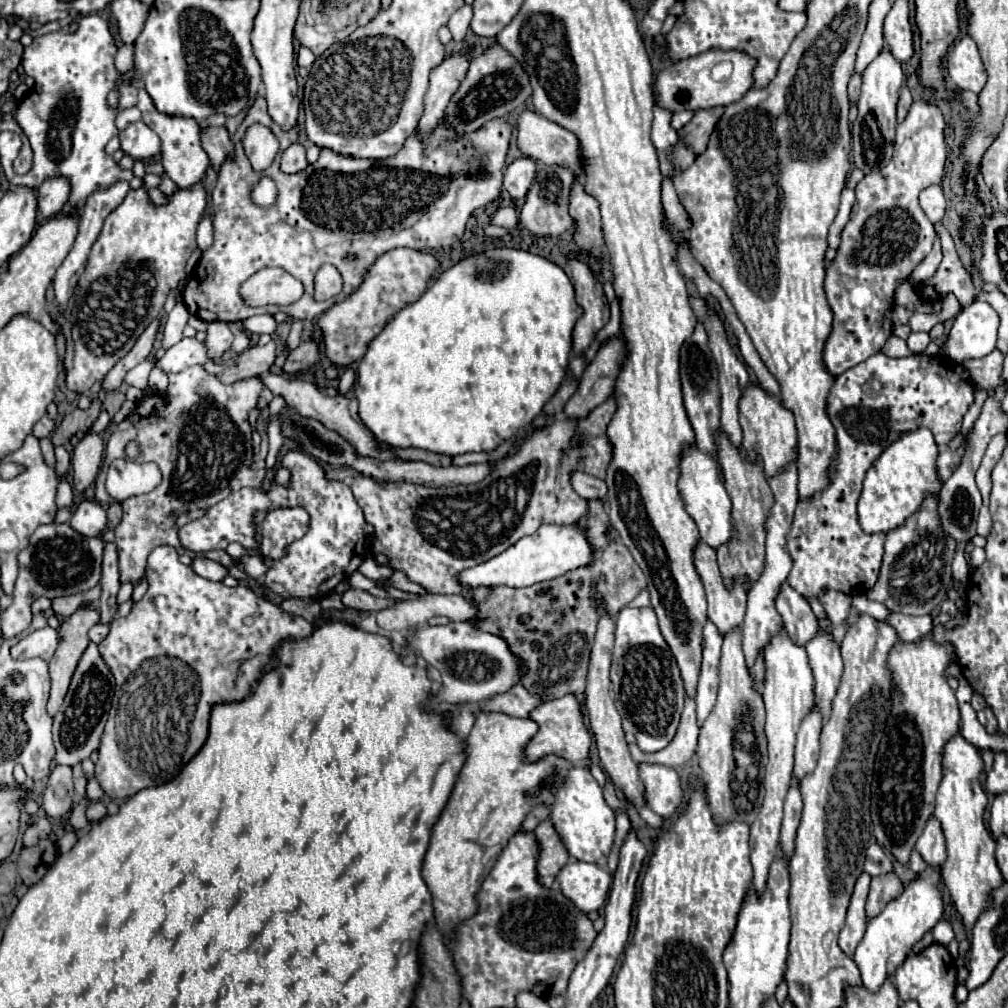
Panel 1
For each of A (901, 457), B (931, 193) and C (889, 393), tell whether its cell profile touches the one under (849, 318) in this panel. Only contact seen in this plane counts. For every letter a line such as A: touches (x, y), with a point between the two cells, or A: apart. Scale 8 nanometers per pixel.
A: apart
B: touches (920, 205)
C: touches (858, 363)

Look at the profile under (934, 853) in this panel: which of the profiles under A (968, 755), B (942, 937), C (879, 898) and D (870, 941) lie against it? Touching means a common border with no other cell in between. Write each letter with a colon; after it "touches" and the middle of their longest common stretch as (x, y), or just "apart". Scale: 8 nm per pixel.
A: touches (944, 838)
B: apart
C: apart
D: touches (934, 867)

